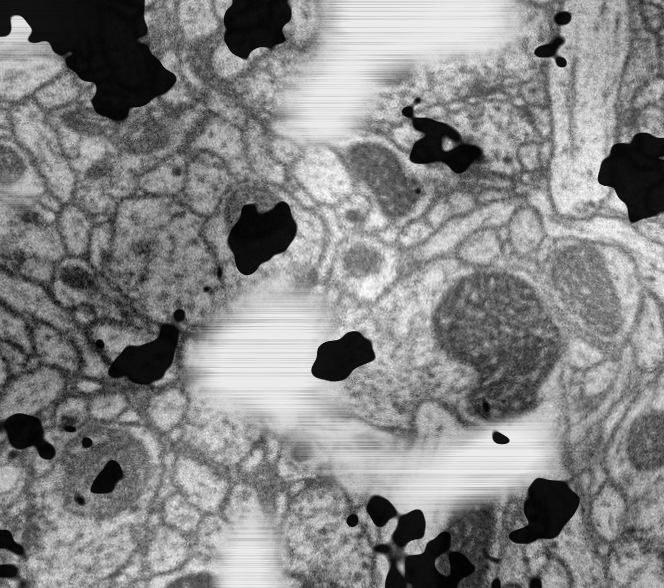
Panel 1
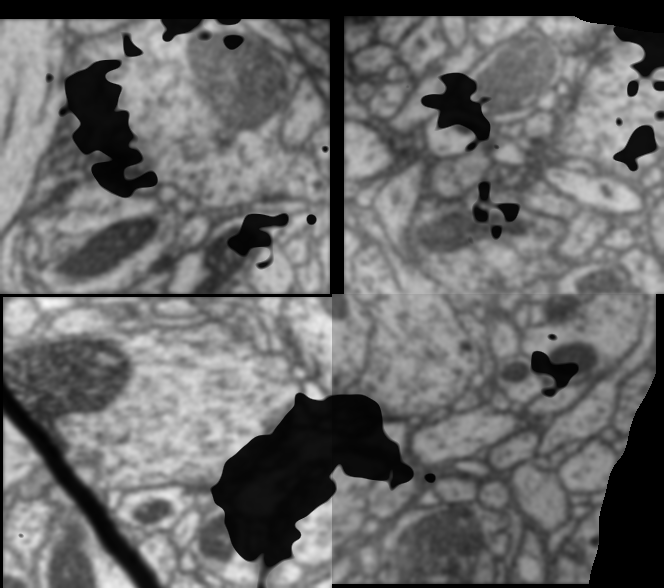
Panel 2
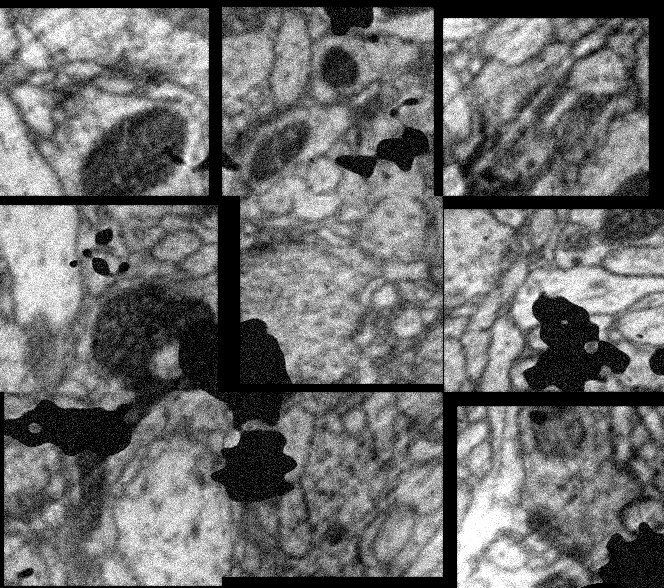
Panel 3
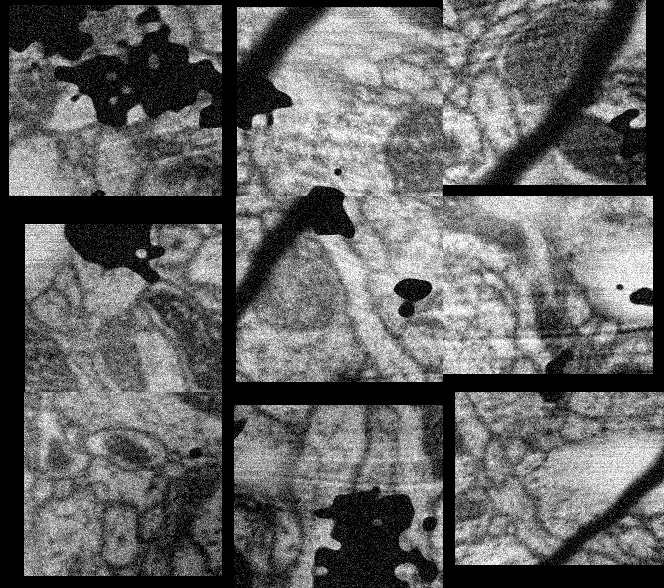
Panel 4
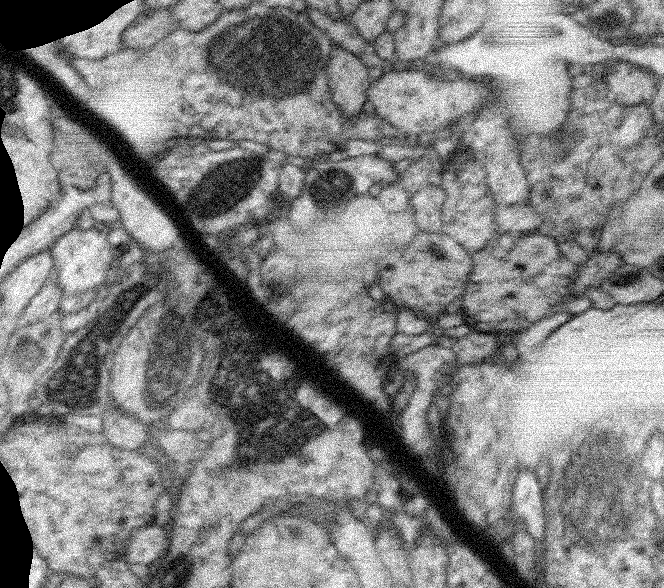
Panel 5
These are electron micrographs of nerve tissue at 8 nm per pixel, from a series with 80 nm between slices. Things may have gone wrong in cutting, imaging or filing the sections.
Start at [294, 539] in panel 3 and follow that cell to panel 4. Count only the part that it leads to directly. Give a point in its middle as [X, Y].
[120, 520]

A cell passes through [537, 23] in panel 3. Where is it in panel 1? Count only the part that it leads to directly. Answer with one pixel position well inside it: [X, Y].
[60, 91]

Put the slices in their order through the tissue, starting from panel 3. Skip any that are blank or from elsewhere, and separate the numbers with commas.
3, 4, 5, 2, 1

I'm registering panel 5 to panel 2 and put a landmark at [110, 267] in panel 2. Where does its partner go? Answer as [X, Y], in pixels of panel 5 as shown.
[236, 196]

